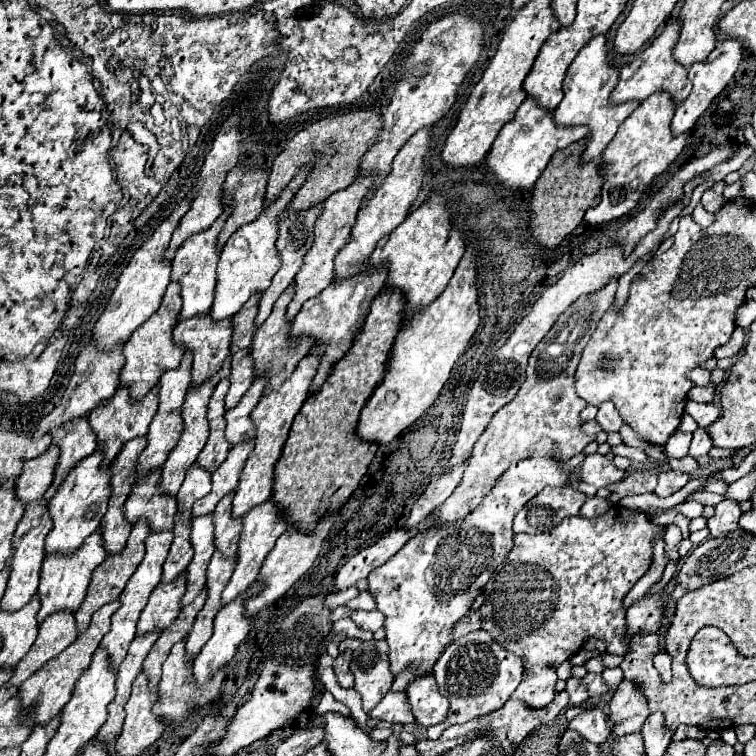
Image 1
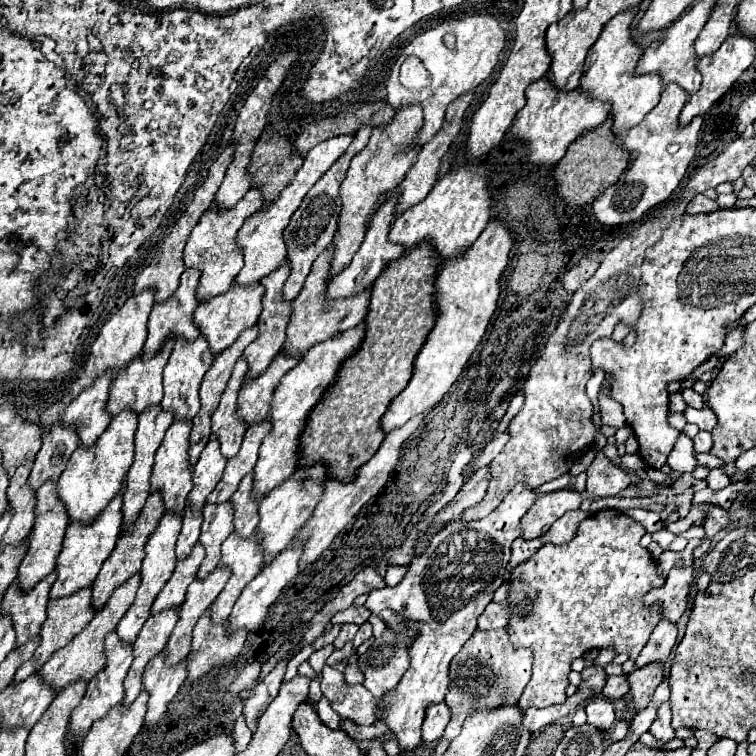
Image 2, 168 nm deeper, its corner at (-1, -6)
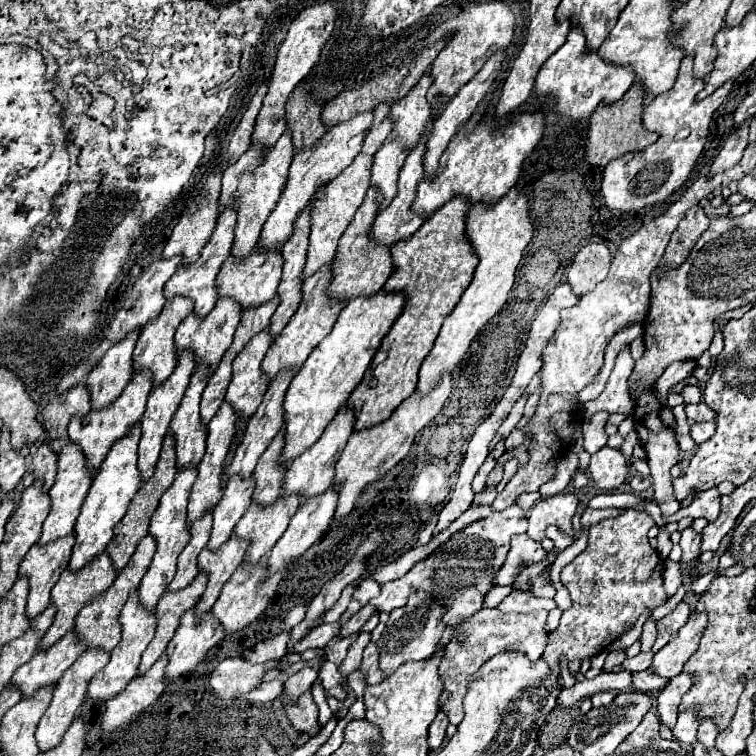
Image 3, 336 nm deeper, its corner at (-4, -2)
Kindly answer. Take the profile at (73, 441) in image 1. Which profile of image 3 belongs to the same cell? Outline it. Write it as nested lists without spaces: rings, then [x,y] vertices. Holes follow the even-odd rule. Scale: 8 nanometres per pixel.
[[[133,331],[131,335],[127,335],[127,339],[111,347],[103,355],[99,365],[89,373],[87,387],[91,389],[93,409],[103,409],[113,403],[133,377],[131,353],[135,349],[135,339],[139,339],[139,331]]]

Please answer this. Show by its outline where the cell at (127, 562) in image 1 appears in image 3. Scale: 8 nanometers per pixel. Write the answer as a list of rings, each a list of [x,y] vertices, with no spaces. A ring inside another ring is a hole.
[[[167,433],[167,437],[163,439],[163,447],[161,447],[159,461],[157,461],[157,465],[155,465],[155,475],[153,475],[147,483],[143,483],[141,489],[135,493],[135,497],[131,499],[131,503],[129,503],[129,507],[127,507],[125,517],[123,517],[123,519],[119,521],[119,525],[115,527],[115,535],[113,535],[111,543],[107,545],[107,553],[111,555],[111,561],[115,563],[117,571],[121,571],[121,569],[129,563],[129,559],[131,559],[131,555],[133,555],[137,543],[141,541],[141,537],[147,535],[151,513],[155,511],[155,507],[157,507],[157,503],[159,503],[163,491],[173,483],[175,473],[177,473],[177,465],[175,465],[175,447],[171,447],[171,433]]]

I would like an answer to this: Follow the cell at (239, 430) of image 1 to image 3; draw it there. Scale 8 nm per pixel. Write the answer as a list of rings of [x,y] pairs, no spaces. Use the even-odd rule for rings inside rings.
[[[327,263],[327,267],[321,267],[317,271],[317,275],[311,275],[305,279],[303,283],[303,303],[299,305],[297,313],[293,315],[293,319],[287,323],[287,327],[281,331],[281,335],[275,339],[273,347],[267,351],[265,359],[263,359],[263,371],[273,379],[281,369],[293,369],[293,367],[301,367],[305,363],[305,359],[309,357],[309,353],[323,341],[323,337],[327,333],[331,333],[337,315],[343,307],[339,307],[339,303],[335,303],[335,307],[327,307],[327,283],[331,283],[331,263]]]

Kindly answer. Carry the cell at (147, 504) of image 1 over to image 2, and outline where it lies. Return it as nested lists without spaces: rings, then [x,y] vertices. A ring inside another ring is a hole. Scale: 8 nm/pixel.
[[[174,421],[168,427],[166,437],[164,437],[160,449],[156,451],[154,469],[152,469],[152,475],[150,475],[150,491],[160,491],[166,511],[174,511],[176,515],[184,515],[184,501],[186,501],[186,495],[192,489],[192,469],[188,467],[190,427],[192,427],[190,421]]]

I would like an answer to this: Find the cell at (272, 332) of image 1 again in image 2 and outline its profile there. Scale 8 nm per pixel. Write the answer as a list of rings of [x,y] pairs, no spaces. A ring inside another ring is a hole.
[[[332,245],[322,251],[322,255],[318,255],[318,259],[312,265],[312,271],[308,273],[308,279],[304,281],[304,287],[300,291],[300,295],[292,301],[292,313],[288,319],[288,327],[286,327],[286,339],[282,345],[282,351],[286,355],[296,355],[302,357],[312,345],[322,343],[324,339],[330,339],[332,335],[352,329],[358,323],[362,323],[366,309],[368,309],[368,297],[370,291],[364,291],[364,295],[354,295],[348,299],[340,299],[334,303],[328,303],[326,297],[326,275],[328,275],[328,265],[332,259]]]

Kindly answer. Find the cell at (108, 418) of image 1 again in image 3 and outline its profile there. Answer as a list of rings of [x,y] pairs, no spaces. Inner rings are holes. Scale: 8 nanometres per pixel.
[[[171,299],[171,303],[165,303],[163,311],[155,319],[151,319],[151,323],[147,323],[147,327],[141,329],[141,335],[139,335],[139,341],[135,347],[135,355],[133,355],[133,365],[135,365],[135,371],[149,369],[153,373],[155,385],[161,385],[173,373],[173,369],[177,365],[173,335],[175,335],[177,325],[187,315],[191,315],[191,299]]]

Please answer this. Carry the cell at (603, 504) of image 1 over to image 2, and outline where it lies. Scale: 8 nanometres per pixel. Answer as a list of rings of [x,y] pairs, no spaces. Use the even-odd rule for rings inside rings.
[[[580,509],[568,511],[564,517],[560,517],[560,519],[542,535],[542,539],[544,539],[544,541],[552,541],[552,543],[556,543],[556,545],[570,541],[570,539],[574,537],[574,531],[576,531],[578,523],[584,521],[588,515],[590,515],[588,511],[580,511]]]

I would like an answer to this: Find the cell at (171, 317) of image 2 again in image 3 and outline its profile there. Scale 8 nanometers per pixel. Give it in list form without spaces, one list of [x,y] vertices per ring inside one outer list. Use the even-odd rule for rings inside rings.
[[[227,207],[227,211],[221,213],[221,217],[217,221],[217,229],[215,229],[211,241],[203,247],[201,257],[195,263],[191,263],[191,265],[183,265],[181,263],[177,267],[177,271],[173,273],[173,277],[167,281],[167,285],[165,285],[165,297],[167,299],[173,299],[177,295],[193,299],[195,301],[195,313],[199,317],[205,317],[213,309],[213,305],[217,301],[215,299],[215,275],[219,275],[221,263],[225,261],[225,257],[231,251],[231,243],[233,243],[233,237],[235,237],[235,219],[237,219],[235,207]]]

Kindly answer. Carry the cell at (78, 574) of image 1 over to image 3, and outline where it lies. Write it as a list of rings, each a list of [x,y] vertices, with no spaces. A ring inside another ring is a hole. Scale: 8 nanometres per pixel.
[[[137,423],[135,427],[131,427],[127,431],[125,437],[115,441],[115,445],[107,453],[105,461],[101,463],[99,473],[93,479],[91,491],[89,491],[85,505],[79,513],[79,519],[75,523],[75,547],[73,547],[73,555],[71,555],[71,563],[69,563],[71,571],[81,569],[95,555],[105,551],[107,543],[113,537],[115,523],[119,523],[123,519],[129,501],[139,491],[139,487],[141,487],[141,475],[137,469],[137,443],[139,443],[139,439],[141,439],[141,425]]]

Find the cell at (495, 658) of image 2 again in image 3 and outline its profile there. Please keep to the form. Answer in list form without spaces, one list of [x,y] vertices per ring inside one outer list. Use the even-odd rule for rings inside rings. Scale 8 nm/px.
[[[481,609],[471,619],[461,623],[463,641],[451,639],[445,647],[445,655],[439,665],[439,677],[443,679],[443,691],[439,695],[439,709],[447,715],[449,723],[459,725],[463,719],[463,695],[467,693],[467,685],[471,683],[471,675],[479,671],[479,667],[489,661],[499,651],[523,651],[529,659],[537,661],[541,659],[547,635],[545,629],[547,623],[547,611],[531,611],[531,613],[501,613],[499,609]]]

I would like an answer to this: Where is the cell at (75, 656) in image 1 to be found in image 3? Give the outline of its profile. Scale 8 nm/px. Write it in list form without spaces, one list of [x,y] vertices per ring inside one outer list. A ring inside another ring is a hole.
[[[145,535],[145,537],[139,541],[135,553],[133,553],[133,557],[131,557],[131,561],[127,563],[127,567],[125,567],[123,571],[119,571],[119,575],[115,577],[113,585],[111,585],[107,591],[103,591],[101,595],[97,595],[95,599],[91,599],[91,601],[79,611],[79,615],[77,615],[77,619],[75,619],[75,631],[83,637],[83,641],[87,643],[87,647],[91,647],[91,649],[93,649],[93,647],[103,647],[105,651],[111,651],[111,649],[121,641],[119,611],[123,609],[123,603],[127,601],[131,589],[137,589],[137,587],[139,587],[139,583],[141,583],[141,579],[143,579],[143,575],[145,575],[145,571],[147,571],[147,567],[149,567],[149,563],[151,563],[153,555],[155,555],[155,539],[153,539],[151,535]]]

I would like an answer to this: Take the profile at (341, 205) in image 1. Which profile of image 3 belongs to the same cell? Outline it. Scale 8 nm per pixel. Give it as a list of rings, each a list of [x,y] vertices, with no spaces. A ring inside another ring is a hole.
[[[425,73],[425,75],[415,83],[415,87],[411,87],[409,95],[405,95],[403,99],[399,99],[399,103],[395,103],[395,105],[391,107],[391,117],[395,119],[395,127],[393,127],[393,131],[389,133],[385,145],[377,151],[377,155],[375,155],[375,159],[373,159],[373,167],[371,167],[371,185],[375,185],[375,187],[383,193],[383,197],[385,197],[381,209],[387,207],[387,205],[391,203],[391,199],[395,197],[395,193],[397,193],[399,169],[403,167],[409,151],[415,147],[415,143],[419,141],[419,137],[423,135],[423,131],[427,129],[427,123],[429,123],[429,119],[431,119],[431,107],[429,107],[427,99],[425,99],[429,87],[431,87],[431,75]]]

